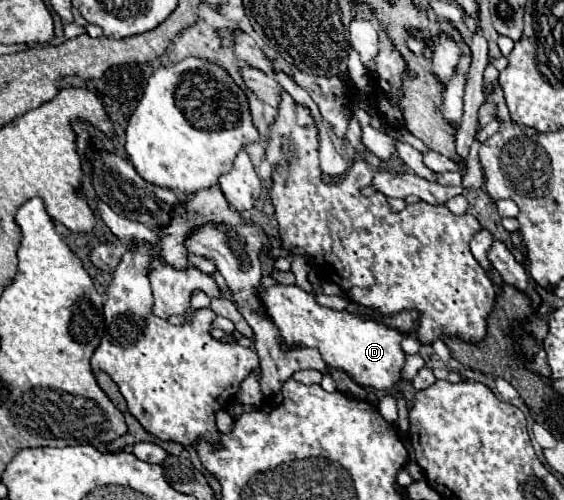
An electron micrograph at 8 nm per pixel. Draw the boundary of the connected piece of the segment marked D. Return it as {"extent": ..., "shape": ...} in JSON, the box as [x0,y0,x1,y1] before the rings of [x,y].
{"extent":[261,285,405,391],"shape":[[[273,285],[263,291],[261,297],[267,305],[267,315],[275,321],[287,343],[315,347],[329,367],[345,371],[355,383],[377,391],[387,391],[401,379],[405,353],[399,343],[405,335],[397,329],[391,329],[371,317],[353,315],[345,309],[335,311],[321,307],[311,293],[297,285]]]}

